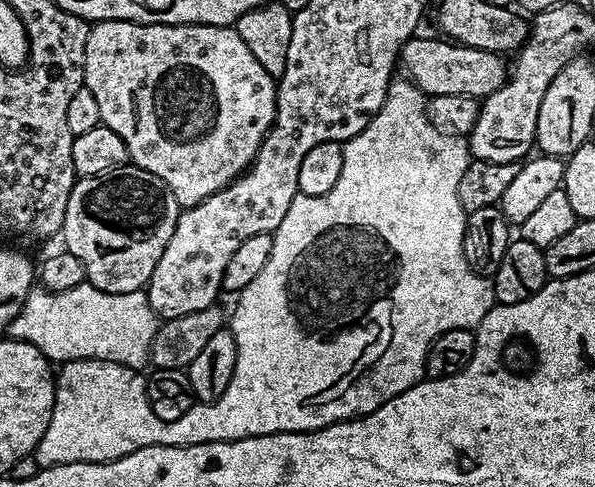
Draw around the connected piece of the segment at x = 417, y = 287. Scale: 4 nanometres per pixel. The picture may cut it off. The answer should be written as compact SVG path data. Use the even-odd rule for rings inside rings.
M408 80L390 81L389 91L383 100L383 108L359 132L359 136L349 139L343 146L343 172L339 172L339 180L335 180L335 188L323 196L307 196L298 192L295 200L291 200L291 208L287 208L287 216L283 216L283 224L273 231L273 247L267 264L263 264L263 272L247 284L236 295L237 307L231 310L231 333L237 345L235 372L231 384L227 384L227 392L214 402L194 404L179 420L159 420L155 412L151 412L151 404L147 400L147 392L142 375L129 366L118 362L108 362L98 358L80 358L74 362L66 362L56 371L55 389L53 391L53 411L47 424L47 432L39 440L35 451L37 465L41 468L62 466L68 462L113 462L116 458L127 456L139 448L152 446L194 446L208 442L234 442L240 438L254 438L260 434L306 434L309 430L322 430L336 422L347 422L350 418L360 418L362 414L375 412L387 400L411 388L416 382L426 377L425 361L431 344L443 332L448 330L473 330L481 323L483 316L493 309L492 281L486 275L477 274L469 267L463 256L463 236L465 235L466 213L459 204L459 179L469 167L471 155L466 139L455 134L439 132L429 123L427 113L427 98L418 86Z

